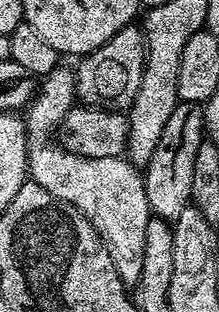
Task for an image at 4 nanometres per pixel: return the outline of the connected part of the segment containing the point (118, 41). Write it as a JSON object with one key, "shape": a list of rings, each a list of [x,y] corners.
{"shape":[[[131,25],[120,29],[100,49],[91,55],[81,56],[79,67],[74,71],[74,93],[79,104],[88,107],[103,107],[109,111],[125,112],[134,104],[136,89],[140,89],[140,77],[144,77],[144,61],[146,60],[146,38],[142,35],[141,26]]]}

